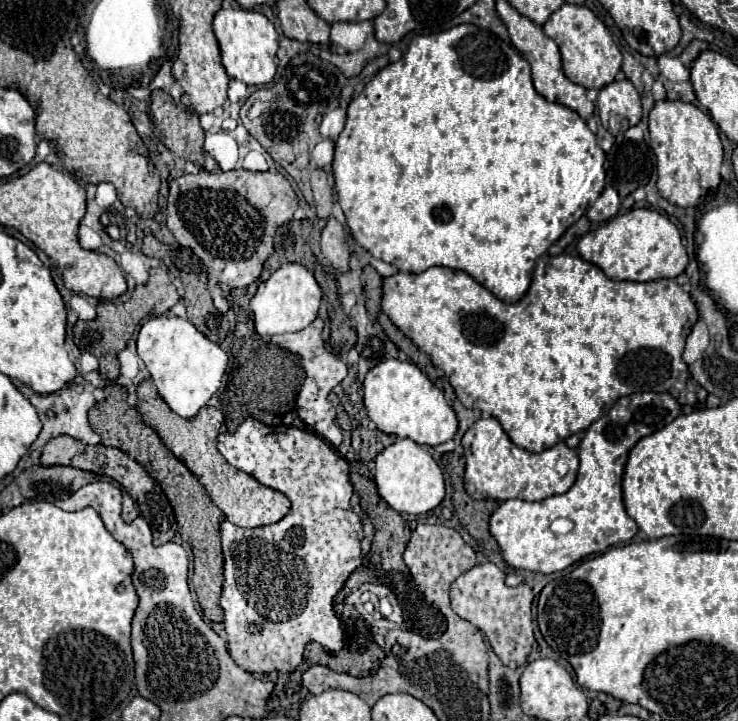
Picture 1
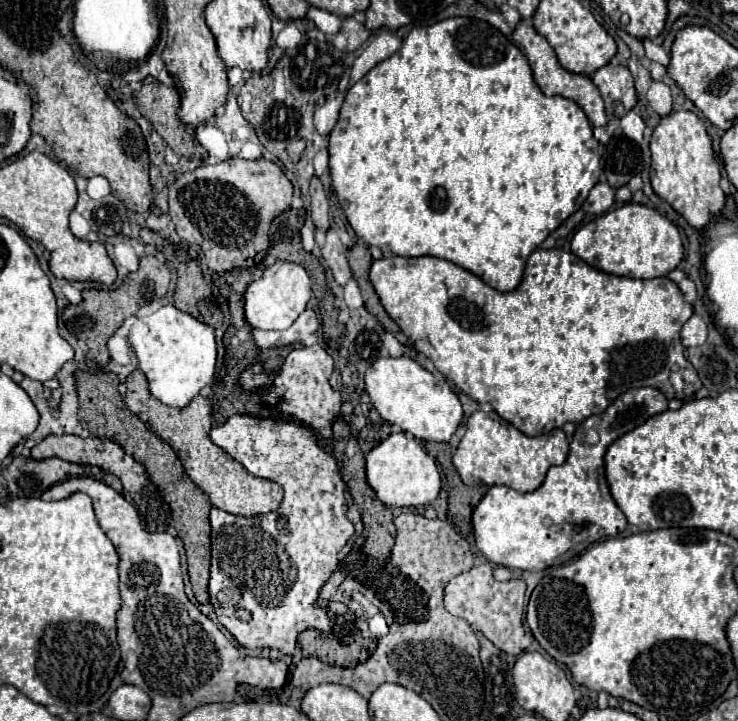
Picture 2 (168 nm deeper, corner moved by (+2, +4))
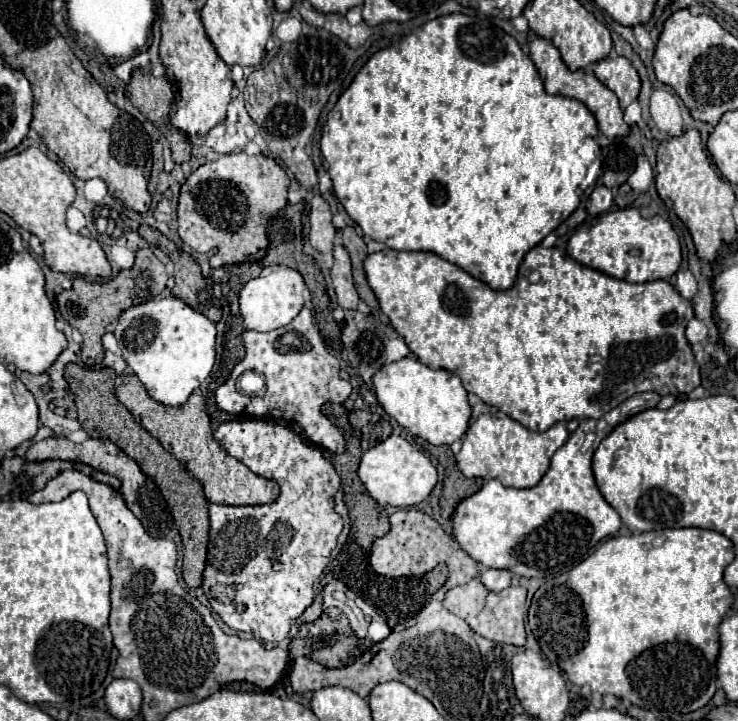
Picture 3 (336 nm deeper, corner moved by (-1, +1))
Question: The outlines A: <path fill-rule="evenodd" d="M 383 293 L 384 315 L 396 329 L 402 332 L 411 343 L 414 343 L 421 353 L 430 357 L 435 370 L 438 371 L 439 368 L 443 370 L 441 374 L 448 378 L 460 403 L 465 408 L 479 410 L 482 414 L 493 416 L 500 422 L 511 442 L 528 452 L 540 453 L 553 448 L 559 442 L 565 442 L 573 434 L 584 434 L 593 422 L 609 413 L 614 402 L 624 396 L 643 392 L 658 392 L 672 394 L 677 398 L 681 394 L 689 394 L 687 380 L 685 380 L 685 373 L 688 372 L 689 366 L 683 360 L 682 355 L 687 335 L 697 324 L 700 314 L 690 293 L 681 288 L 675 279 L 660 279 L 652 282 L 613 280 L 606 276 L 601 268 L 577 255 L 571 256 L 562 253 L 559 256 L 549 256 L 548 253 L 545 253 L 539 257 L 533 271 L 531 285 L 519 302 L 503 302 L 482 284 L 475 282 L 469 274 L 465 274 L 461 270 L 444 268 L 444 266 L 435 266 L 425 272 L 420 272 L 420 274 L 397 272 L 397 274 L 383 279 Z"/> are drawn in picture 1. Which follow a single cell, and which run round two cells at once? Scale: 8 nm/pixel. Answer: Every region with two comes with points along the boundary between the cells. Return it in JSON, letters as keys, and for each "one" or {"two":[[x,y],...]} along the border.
{"A":"one"}

